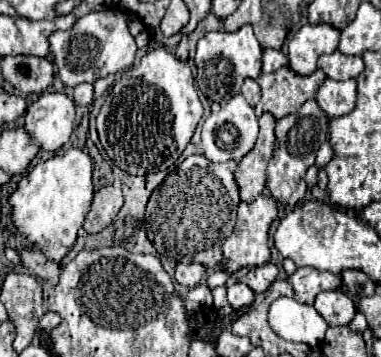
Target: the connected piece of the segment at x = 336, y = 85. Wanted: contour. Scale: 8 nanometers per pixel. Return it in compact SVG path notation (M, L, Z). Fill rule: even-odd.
M325 78L325 82L317 90L315 100L319 108L327 114L327 118L333 120L337 116L351 112L351 108L355 106L355 96L357 96L357 82L353 78L343 82Z

